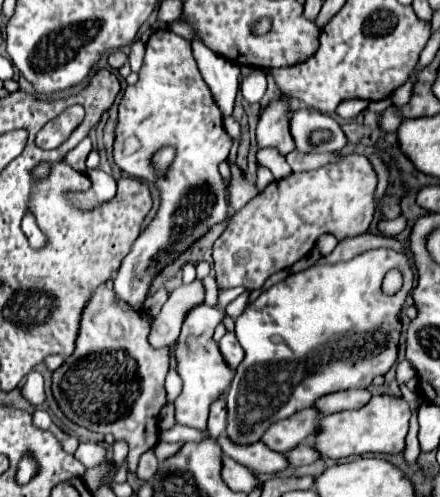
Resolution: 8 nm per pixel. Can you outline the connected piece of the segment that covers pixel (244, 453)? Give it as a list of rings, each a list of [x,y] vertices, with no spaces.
[[[226,436],[218,438],[218,444],[222,446],[224,454],[234,458],[240,464],[246,464],[256,474],[274,474],[286,470],[290,464],[286,460],[286,454],[278,454],[270,448],[266,448],[262,442],[250,444],[250,446],[236,446]]]

